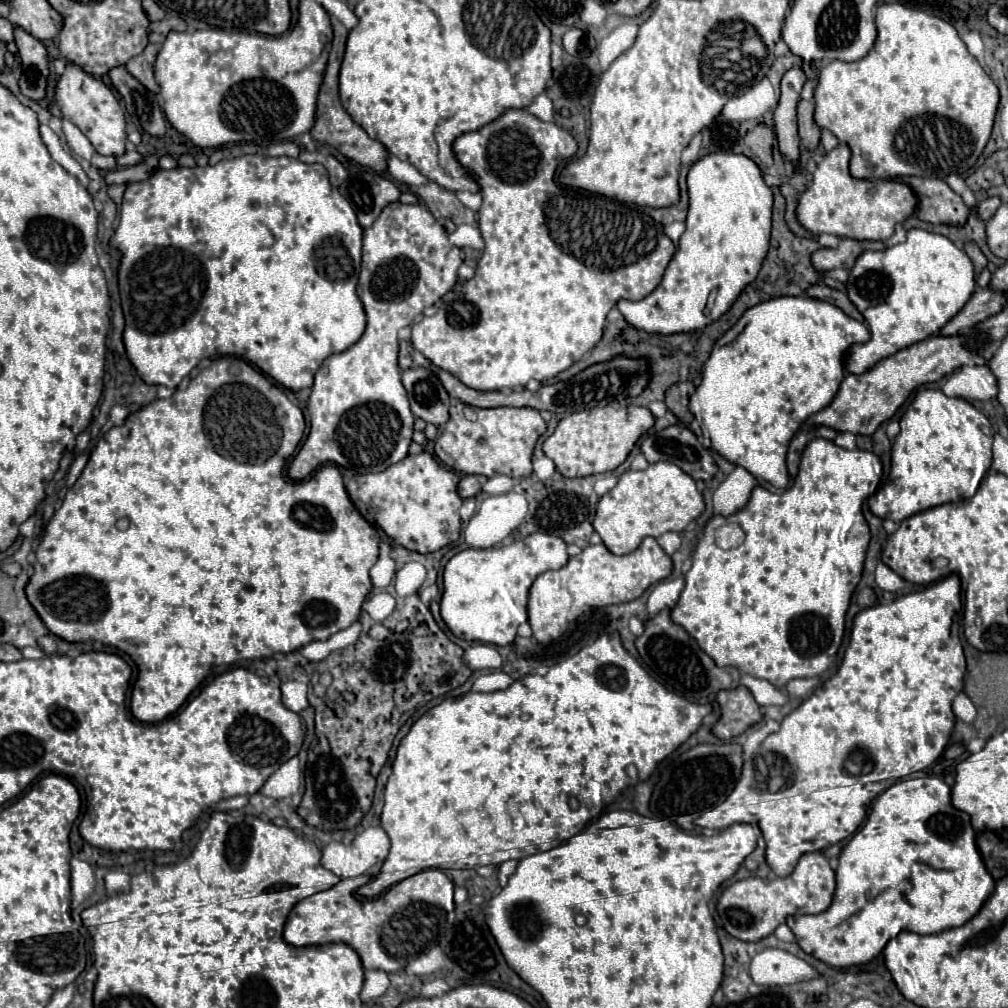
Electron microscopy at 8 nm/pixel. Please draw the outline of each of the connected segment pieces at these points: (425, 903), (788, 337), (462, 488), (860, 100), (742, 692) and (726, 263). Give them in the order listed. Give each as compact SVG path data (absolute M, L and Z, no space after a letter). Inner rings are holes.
M439 868L423 870L401 880L375 900L359 900L354 896L356 890L370 880L367 874L342 879L333 888L317 892L293 906L287 916L283 940L291 946L343 942L359 954L363 968L383 970L389 974L399 972L411 958L435 944L441 944L443 934L455 922L453 882L444 871Z
M783 296L761 302L749 308L739 322L715 342L703 366L703 380L691 396L689 408L693 408L693 414L701 418L709 430L715 452L735 466L747 468L755 478L775 488L785 488L789 484L785 466L789 440L811 414L817 414L833 400L843 380L843 356L847 348L867 340L869 330L865 324L849 318L841 308L829 302L805 296Z
M463 476L463 478L459 480L457 492L459 492L461 498L473 498L473 496L477 496L477 494L481 492L481 486L483 486L485 482L487 482L485 476Z
M881 4L877 8L875 26L877 40L865 58L857 62L833 60L821 68L815 88L815 122L849 144L851 174L855 178L945 178L949 174L965 174L975 166L993 130L999 106L995 82L969 54L957 30L939 16L903 4Z
M745 686L721 690L717 694L717 702L721 706L721 720L713 726L713 734L719 740L731 740L763 720L761 708Z
M725 152L707 154L691 166L687 174L687 186L689 186L689 212L685 220L687 230L679 238L679 248L665 270L663 282L643 300L617 302L617 308L623 314L623 318L637 330L645 330L651 334L693 332L707 326L709 322L719 320L731 308L731 304L741 294L741 290L755 280L767 256L773 194L771 194L771 188L763 182L761 172L751 158L739 156L739 154L725 154ZM713 288L717 288L715 306L713 306L713 312L705 316L703 314L705 302Z

